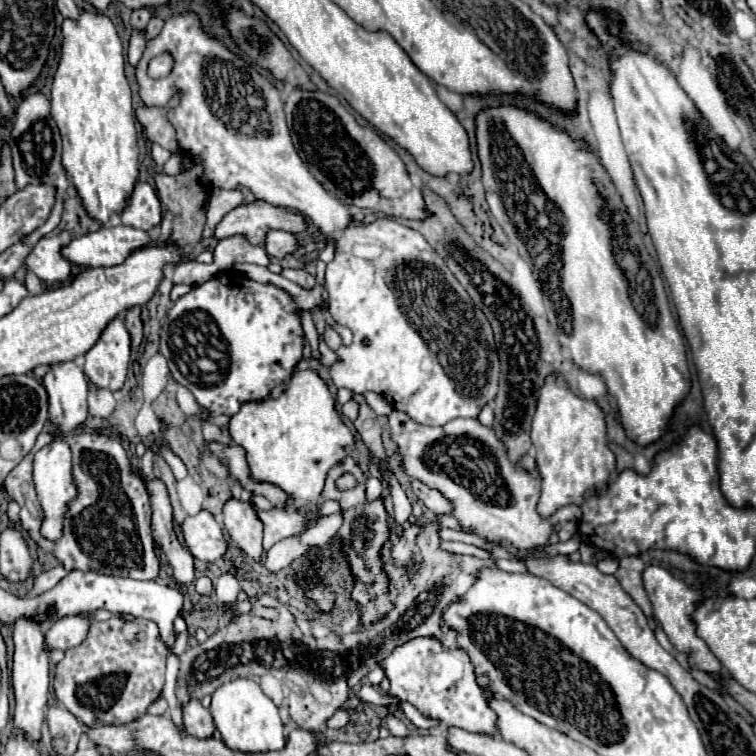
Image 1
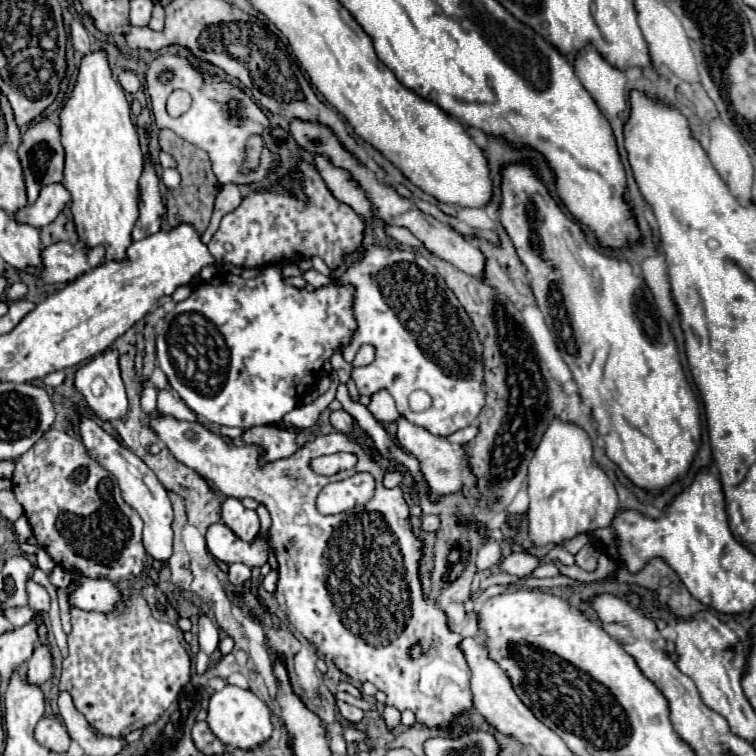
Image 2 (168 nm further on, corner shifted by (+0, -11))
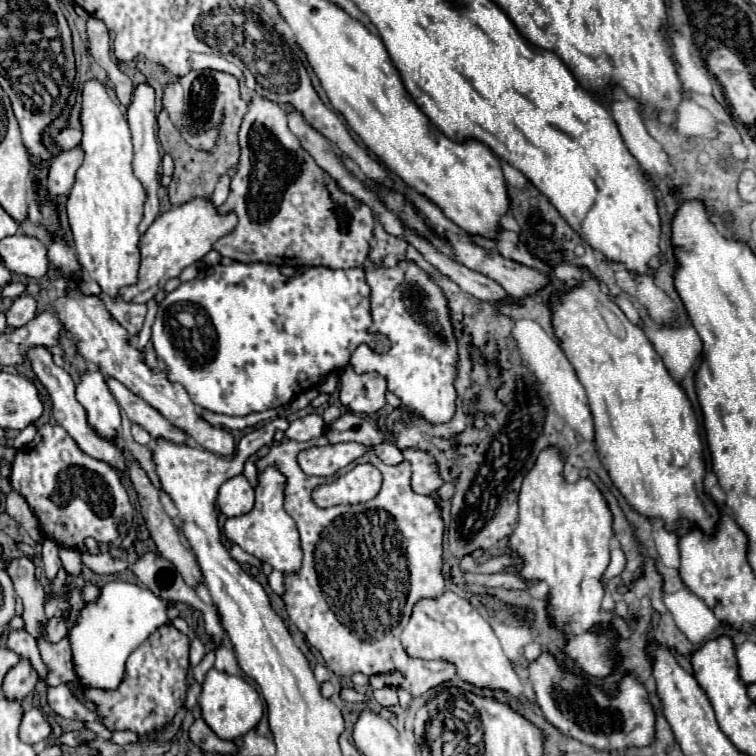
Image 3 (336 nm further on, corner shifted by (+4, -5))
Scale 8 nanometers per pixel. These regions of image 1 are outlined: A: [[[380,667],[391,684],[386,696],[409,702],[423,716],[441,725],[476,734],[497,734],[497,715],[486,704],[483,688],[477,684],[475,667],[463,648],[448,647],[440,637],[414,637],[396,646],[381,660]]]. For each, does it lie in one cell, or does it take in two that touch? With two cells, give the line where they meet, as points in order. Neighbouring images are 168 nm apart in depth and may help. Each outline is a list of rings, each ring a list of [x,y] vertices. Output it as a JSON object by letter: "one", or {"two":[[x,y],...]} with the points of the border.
{"A":"one"}

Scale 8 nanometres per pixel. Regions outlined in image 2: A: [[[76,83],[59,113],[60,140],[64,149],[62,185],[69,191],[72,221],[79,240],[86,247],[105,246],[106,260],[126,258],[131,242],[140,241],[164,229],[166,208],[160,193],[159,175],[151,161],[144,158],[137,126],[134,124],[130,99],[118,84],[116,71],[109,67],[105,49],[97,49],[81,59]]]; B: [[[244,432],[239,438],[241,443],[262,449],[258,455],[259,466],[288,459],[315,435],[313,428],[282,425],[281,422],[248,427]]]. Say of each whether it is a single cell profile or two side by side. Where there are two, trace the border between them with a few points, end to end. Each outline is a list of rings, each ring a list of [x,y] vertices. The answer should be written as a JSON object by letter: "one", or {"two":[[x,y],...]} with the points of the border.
{"A":{"two":[[145,160],[138,180],[138,217],[131,230],[132,241]]},"B":"one"}

